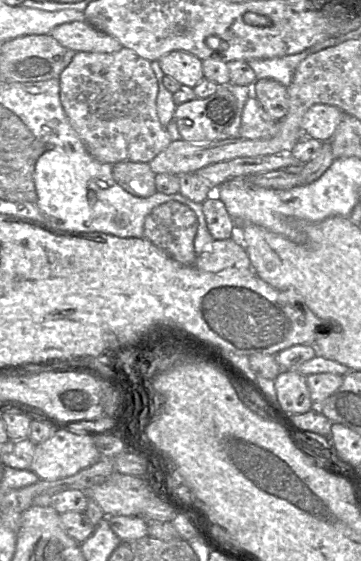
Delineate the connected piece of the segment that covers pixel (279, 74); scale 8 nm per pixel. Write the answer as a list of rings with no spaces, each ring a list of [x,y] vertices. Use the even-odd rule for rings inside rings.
[[[307,49],[290,56],[264,60],[254,59],[248,61],[248,63],[257,80],[270,79],[287,87],[291,83],[297,65],[311,54],[313,53]]]

